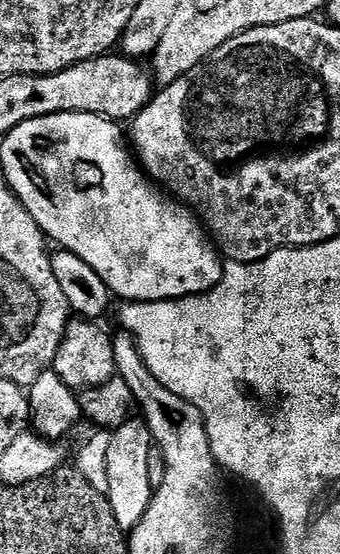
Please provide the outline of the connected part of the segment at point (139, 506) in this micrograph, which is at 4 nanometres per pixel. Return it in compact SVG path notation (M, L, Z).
M143 419L127 421L111 430L110 451L106 451L106 479L108 480L107 499L118 519L118 527L131 531L138 527L142 515L152 502L154 492L154 477L152 481L152 453L154 457L154 442L148 422Z

